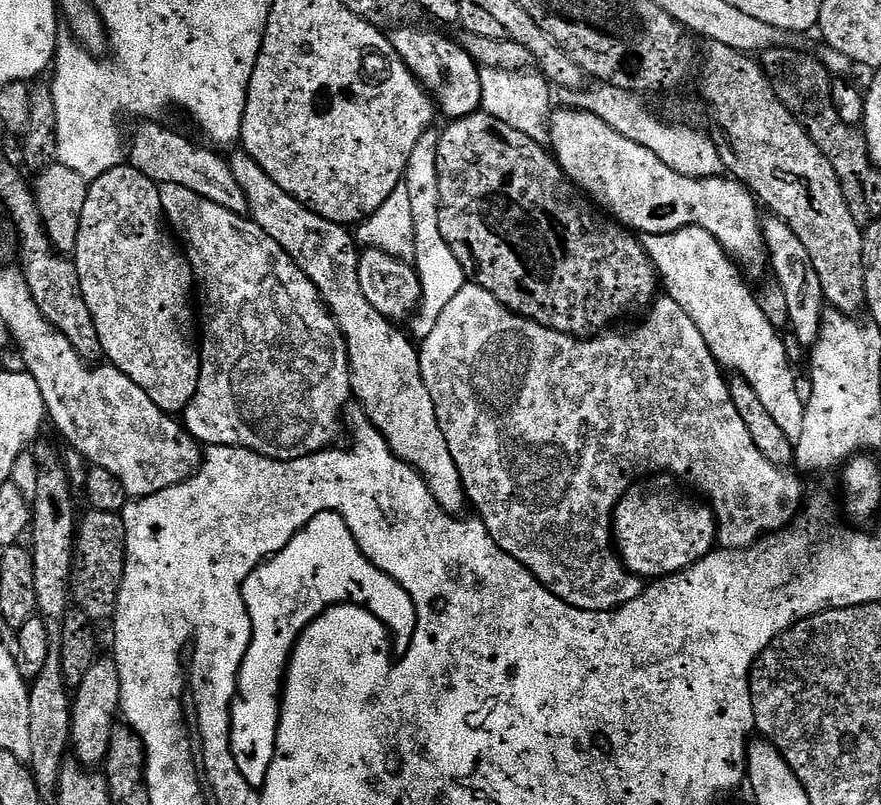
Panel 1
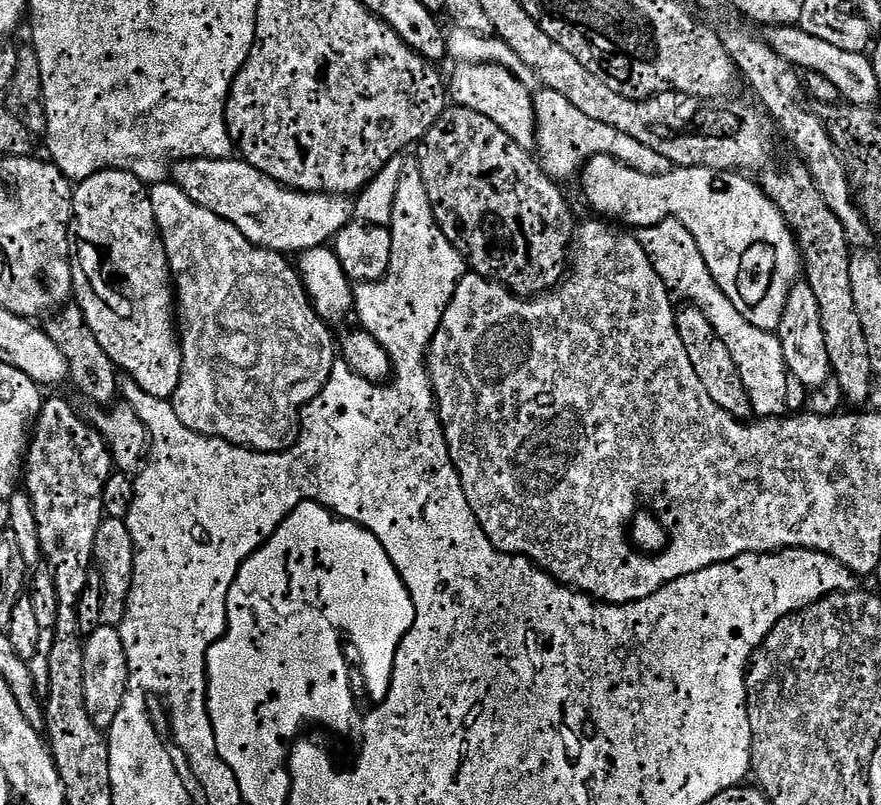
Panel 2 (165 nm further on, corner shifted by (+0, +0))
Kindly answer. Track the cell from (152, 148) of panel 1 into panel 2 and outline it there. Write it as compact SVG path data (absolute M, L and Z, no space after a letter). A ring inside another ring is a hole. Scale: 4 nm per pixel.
M243 158L226 160L178 160L171 173L171 179L190 199L206 210L222 217L227 224L233 224L251 244L268 248L281 254L299 254L311 248L323 248L335 241L347 224L353 219L354 204L346 196L326 196L322 192L298 192L270 178L262 170L249 164Z

